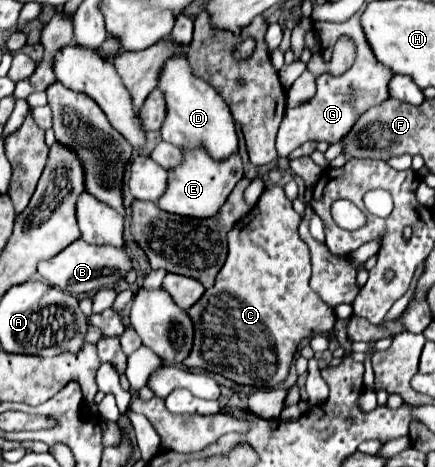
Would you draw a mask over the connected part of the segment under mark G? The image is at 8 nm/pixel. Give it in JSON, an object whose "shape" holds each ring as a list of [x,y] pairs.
{"shape":[[[351,16],[345,24],[313,24],[319,40],[321,40],[321,52],[325,62],[331,58],[333,50],[333,40],[339,40],[341,36],[347,36],[357,50],[353,66],[343,74],[343,76],[331,76],[323,74],[317,78],[317,92],[311,100],[299,104],[297,108],[287,108],[285,116],[277,132],[277,154],[285,158],[291,150],[301,146],[303,142],[315,140],[315,142],[329,142],[335,144],[339,142],[355,124],[355,120],[371,106],[377,106],[389,98],[387,94],[387,84],[391,80],[391,70],[379,64],[363,36],[363,30],[359,26],[359,16]]]}

